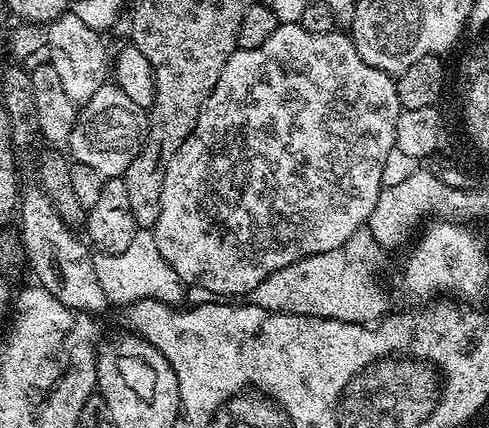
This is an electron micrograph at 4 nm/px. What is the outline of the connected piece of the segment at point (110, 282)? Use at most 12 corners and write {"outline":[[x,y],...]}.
{"outline":[[152,229],[95,262],[106,303],[177,304],[182,280]]}

